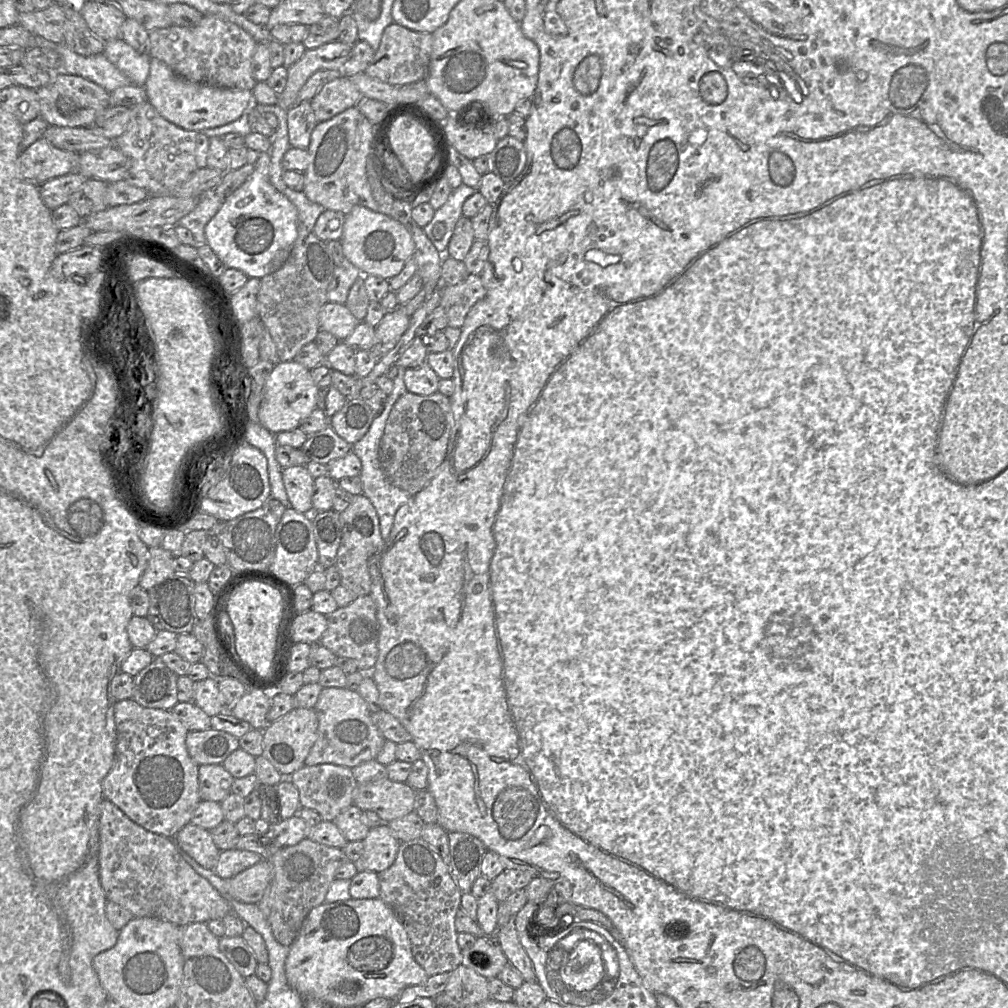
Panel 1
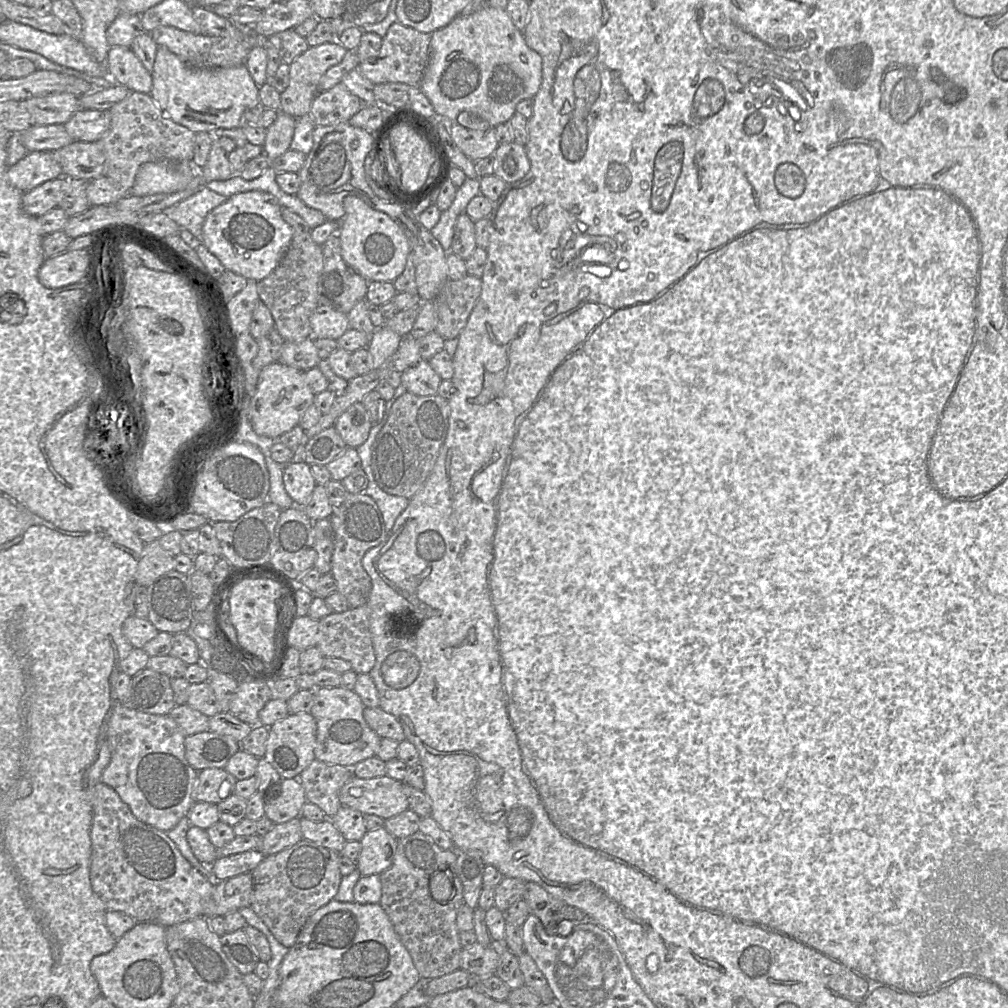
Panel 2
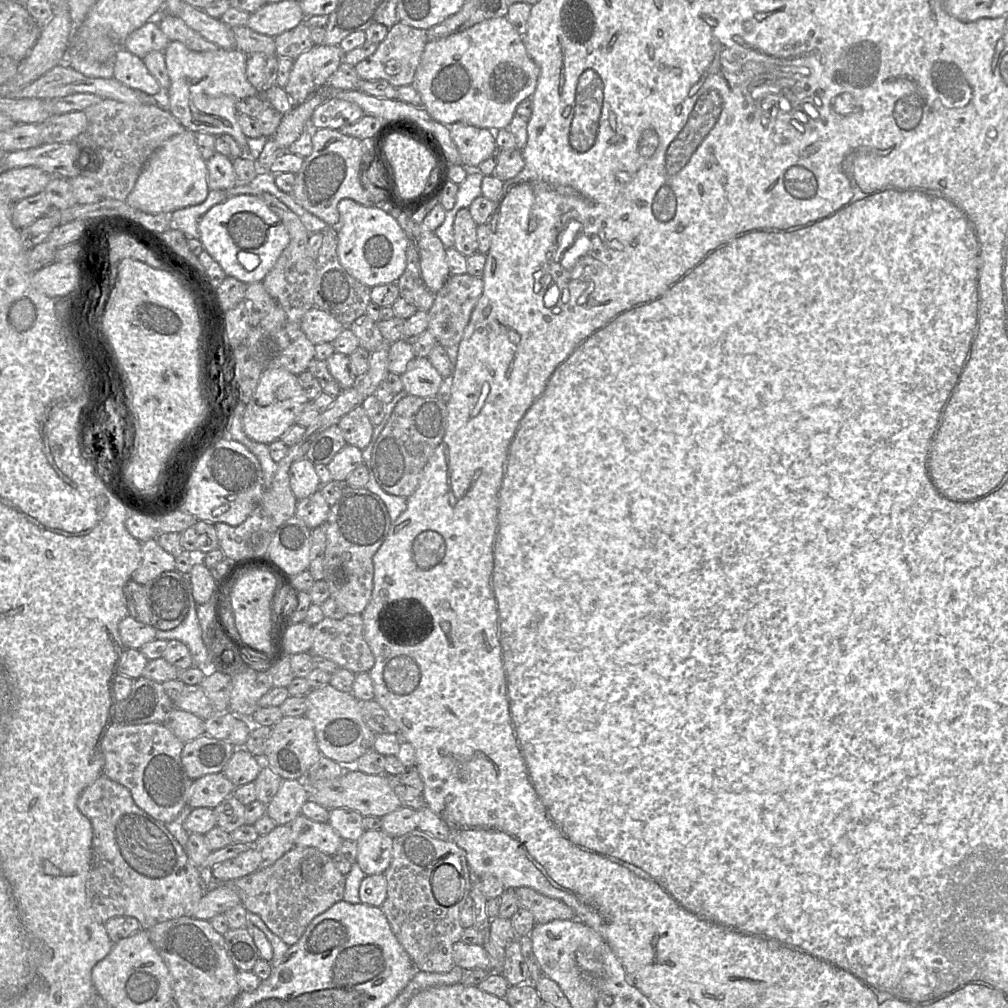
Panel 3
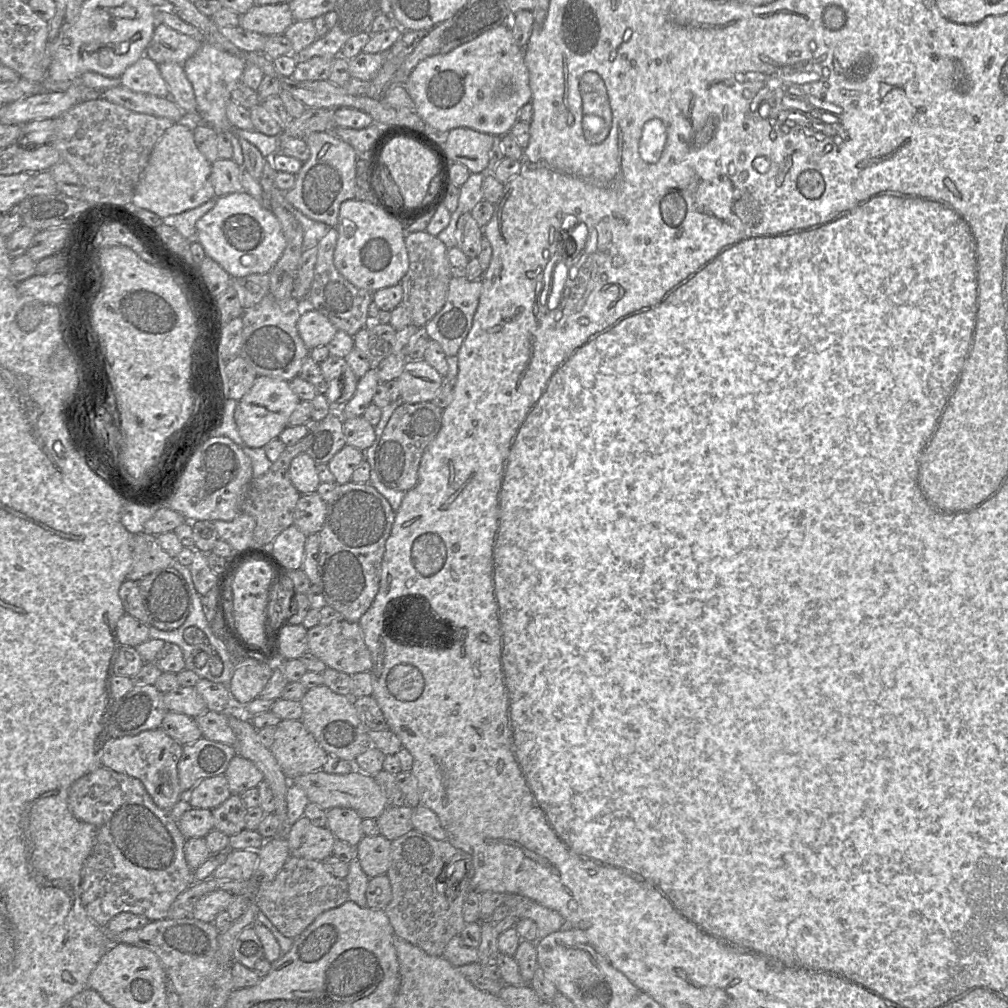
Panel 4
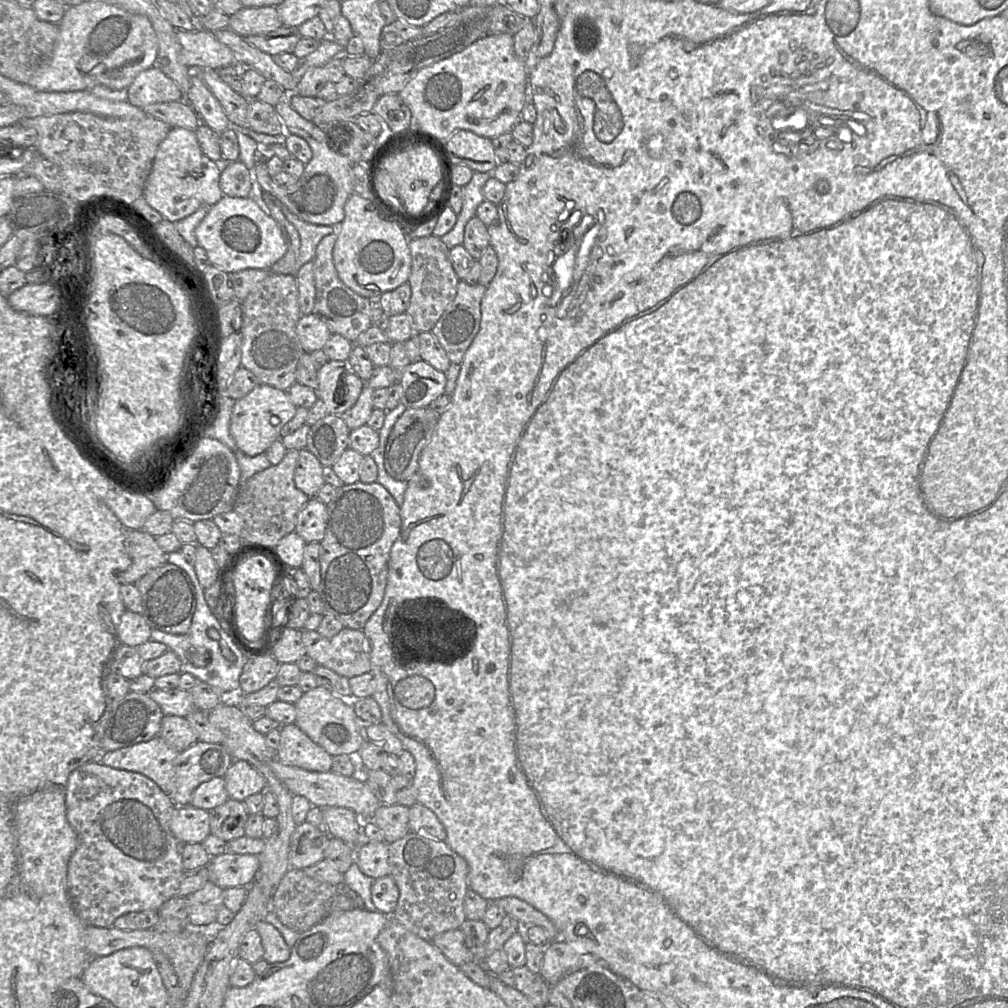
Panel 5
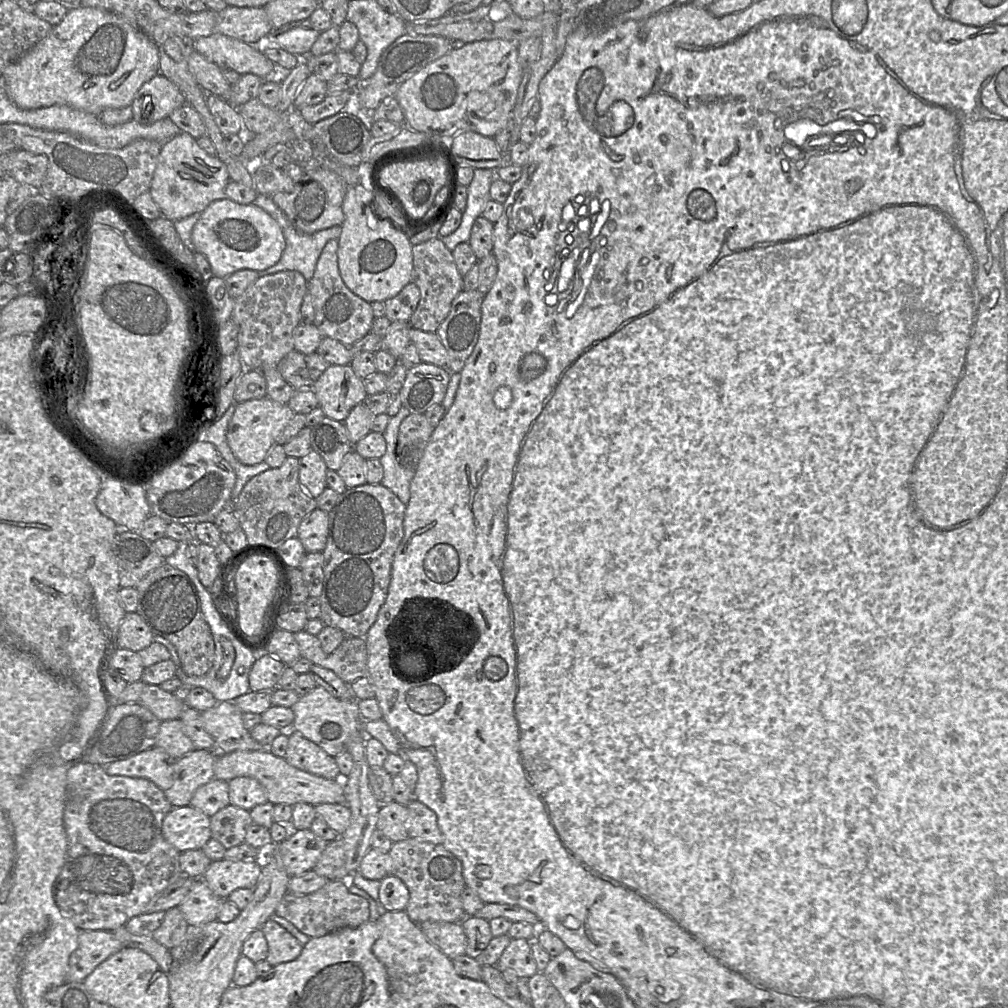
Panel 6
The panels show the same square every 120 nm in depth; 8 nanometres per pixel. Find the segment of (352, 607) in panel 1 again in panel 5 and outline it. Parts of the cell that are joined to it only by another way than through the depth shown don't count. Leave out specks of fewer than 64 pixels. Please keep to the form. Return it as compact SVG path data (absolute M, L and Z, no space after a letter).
M344 627L332 638L302 630L306 655L318 666L348 679L370 672L370 644L362 630Z

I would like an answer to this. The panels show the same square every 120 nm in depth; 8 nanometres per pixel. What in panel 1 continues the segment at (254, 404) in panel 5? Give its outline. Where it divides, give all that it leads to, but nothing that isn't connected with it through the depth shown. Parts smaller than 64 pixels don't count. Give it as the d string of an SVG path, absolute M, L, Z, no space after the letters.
M295 360L274 365L264 384L258 411L259 423L271 433L276 435L299 427L317 407L319 388L312 380L310 370Z

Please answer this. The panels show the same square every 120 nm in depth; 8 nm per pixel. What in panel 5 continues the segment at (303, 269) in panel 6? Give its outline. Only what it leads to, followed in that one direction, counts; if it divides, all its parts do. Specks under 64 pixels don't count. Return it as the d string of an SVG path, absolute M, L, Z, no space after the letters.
M282 202L280 209L286 219L296 228L300 238L300 249L296 261L296 270L309 262L313 261L316 248L321 239L333 233L333 227L326 225L314 225L307 223L293 214Z

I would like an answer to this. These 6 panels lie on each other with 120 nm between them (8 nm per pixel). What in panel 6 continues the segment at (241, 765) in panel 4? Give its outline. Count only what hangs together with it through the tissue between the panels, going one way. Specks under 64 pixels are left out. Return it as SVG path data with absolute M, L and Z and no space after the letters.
M236 777L229 781L229 802L238 808L250 811L257 805L268 802L263 786L250 777Z

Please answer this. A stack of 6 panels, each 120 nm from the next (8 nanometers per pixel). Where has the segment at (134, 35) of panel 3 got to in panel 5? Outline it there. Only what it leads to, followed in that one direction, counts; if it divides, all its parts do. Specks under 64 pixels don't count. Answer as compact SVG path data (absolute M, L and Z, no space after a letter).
M204 29L176 30L181 45L179 62L190 69L224 69L238 66L234 53L219 42L214 32Z

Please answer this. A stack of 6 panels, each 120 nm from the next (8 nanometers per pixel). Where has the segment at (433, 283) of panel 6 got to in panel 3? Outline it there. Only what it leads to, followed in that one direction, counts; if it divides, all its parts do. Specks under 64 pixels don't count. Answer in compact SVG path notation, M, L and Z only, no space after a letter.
M409 239L406 250L406 268L397 280L400 297L416 307L418 311L428 311L435 298L425 285L420 271L419 253L414 242Z

